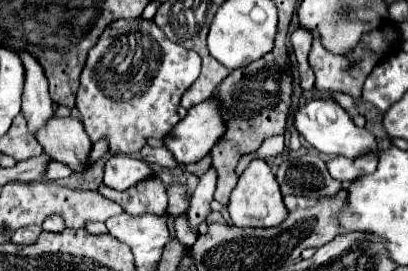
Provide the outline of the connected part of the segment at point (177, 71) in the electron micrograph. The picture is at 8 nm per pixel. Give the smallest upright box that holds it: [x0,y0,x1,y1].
[76,19,200,153]

